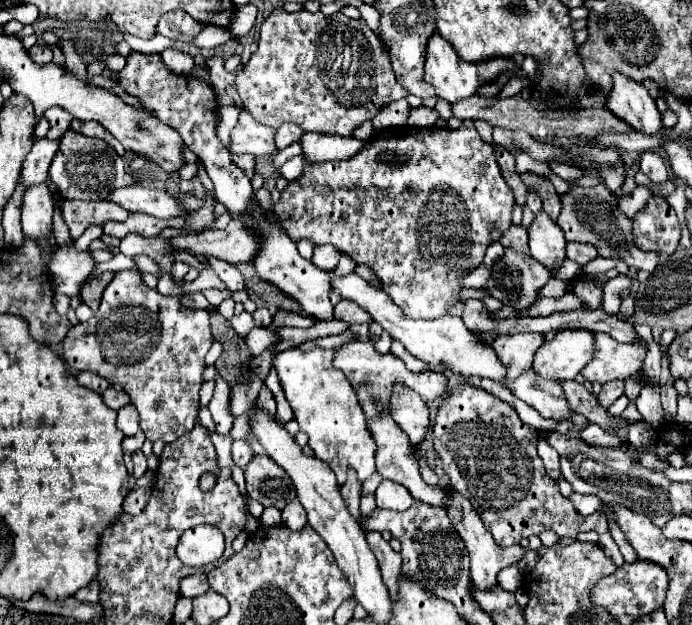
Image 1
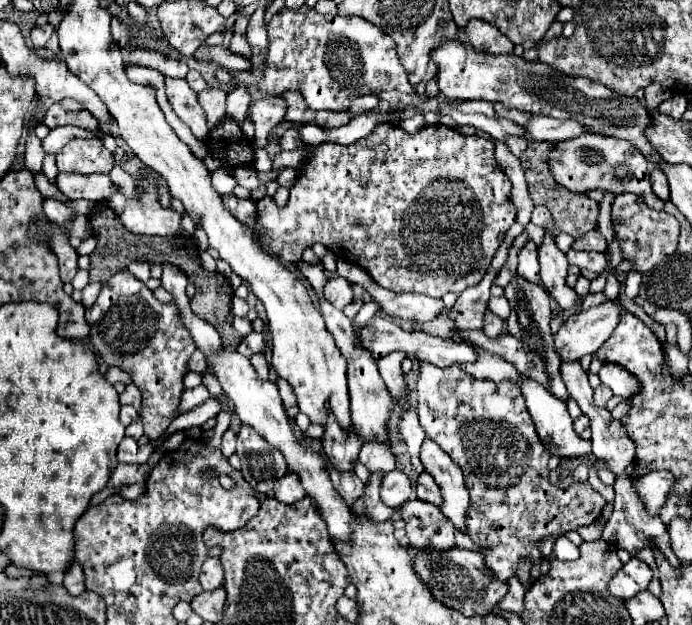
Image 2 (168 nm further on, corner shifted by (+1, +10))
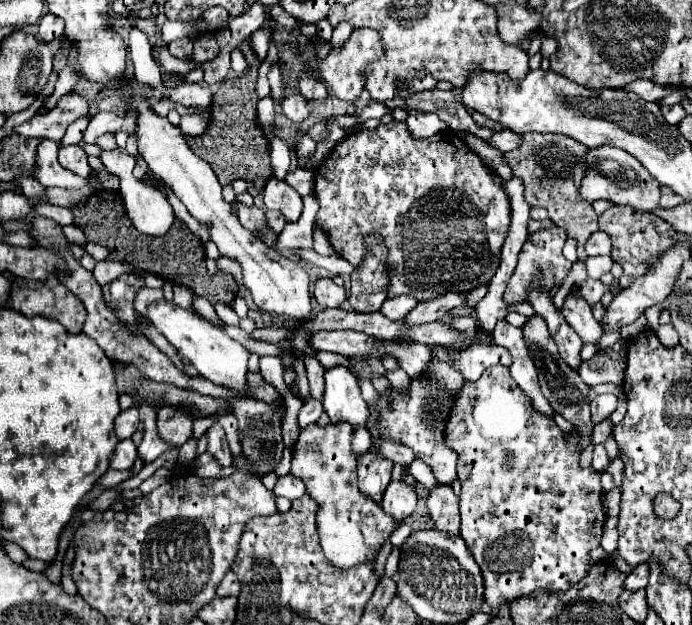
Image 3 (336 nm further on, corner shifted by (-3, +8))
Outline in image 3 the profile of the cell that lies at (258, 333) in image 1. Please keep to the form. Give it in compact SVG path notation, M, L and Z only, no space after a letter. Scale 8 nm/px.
M217 304L217 316L227 324L227 326L239 326L239 316L233 312L231 306L227 304Z

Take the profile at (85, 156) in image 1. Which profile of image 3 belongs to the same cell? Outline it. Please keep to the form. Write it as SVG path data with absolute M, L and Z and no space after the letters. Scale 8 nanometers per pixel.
M65 146L59 148L59 162L63 168L69 168L71 172L79 174L79 176L91 176L93 168L87 162L87 152L81 146Z

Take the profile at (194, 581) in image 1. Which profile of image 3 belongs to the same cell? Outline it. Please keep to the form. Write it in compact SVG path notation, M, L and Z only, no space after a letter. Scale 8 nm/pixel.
M229 570L229 572L223 576L223 580L221 580L219 588L217 588L217 596L239 596L239 590L241 590L239 580L237 580L235 574Z

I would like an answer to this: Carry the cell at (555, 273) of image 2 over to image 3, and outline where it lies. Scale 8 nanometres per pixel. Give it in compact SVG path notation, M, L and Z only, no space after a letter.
M569 292L565 296L561 312L565 320L571 324L571 328L581 336L583 342L591 342L591 344L599 342L599 338L603 336L603 330L599 322L593 318L591 306L579 292Z

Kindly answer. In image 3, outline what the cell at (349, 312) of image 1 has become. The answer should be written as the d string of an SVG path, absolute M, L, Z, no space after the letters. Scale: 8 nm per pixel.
M331 278L317 280L313 294L315 294L315 300L323 308L339 308L345 302L345 298L347 298L345 288L343 286L337 286Z

